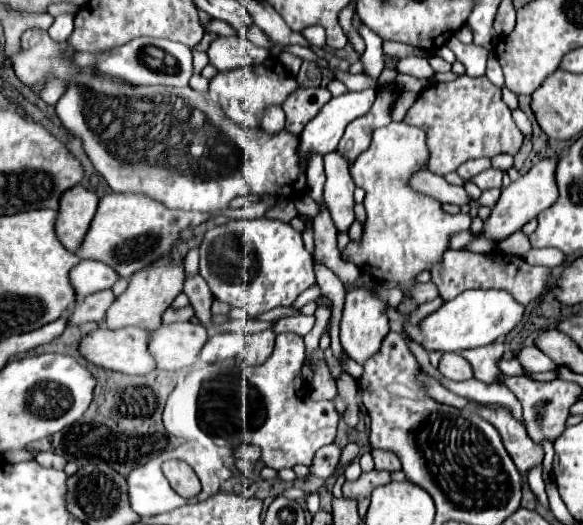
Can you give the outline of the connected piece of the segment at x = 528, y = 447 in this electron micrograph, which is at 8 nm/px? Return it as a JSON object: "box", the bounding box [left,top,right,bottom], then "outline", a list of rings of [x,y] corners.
{"box":[475,405,543,475],"outline":[[[477,405],[475,413],[479,417],[483,417],[485,421],[489,421],[499,431],[507,453],[511,455],[511,459],[515,461],[517,469],[523,475],[527,473],[527,469],[539,465],[543,461],[543,449],[527,437],[525,427],[521,427],[521,423],[515,421],[507,409],[503,409],[503,407],[493,409],[489,405]]]}

